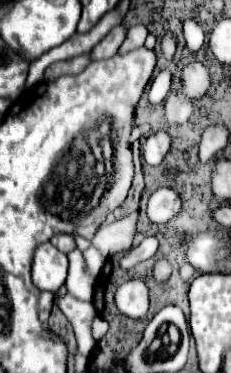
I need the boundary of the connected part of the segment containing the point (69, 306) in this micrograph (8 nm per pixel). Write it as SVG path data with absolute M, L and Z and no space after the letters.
M65 295L63 299L55 299L57 307L65 313L65 317L71 321L73 329L75 329L75 337L77 337L77 345L79 345L79 353L83 357L89 357L95 349L95 339L91 337L91 319L95 319L97 311L93 307L93 303L85 303L79 301L71 295Z

